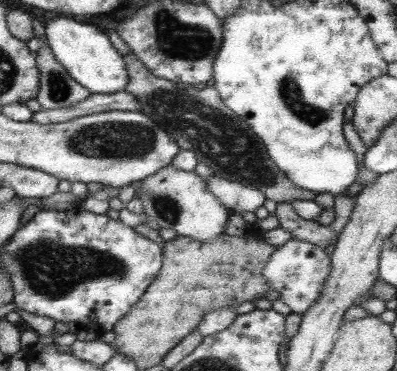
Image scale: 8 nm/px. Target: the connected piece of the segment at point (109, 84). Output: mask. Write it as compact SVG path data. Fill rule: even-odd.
M54 17L44 23L46 45L69 77L91 94L113 93L124 89L127 83L122 56L112 47L102 29L92 23L77 22L73 18Z

